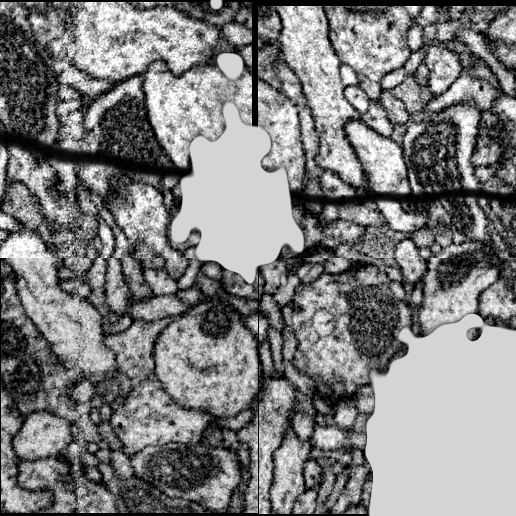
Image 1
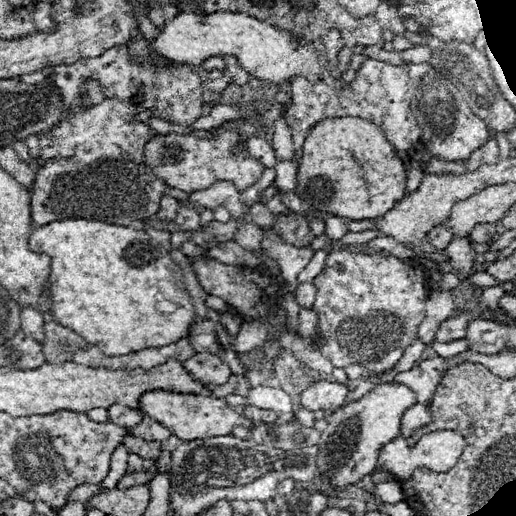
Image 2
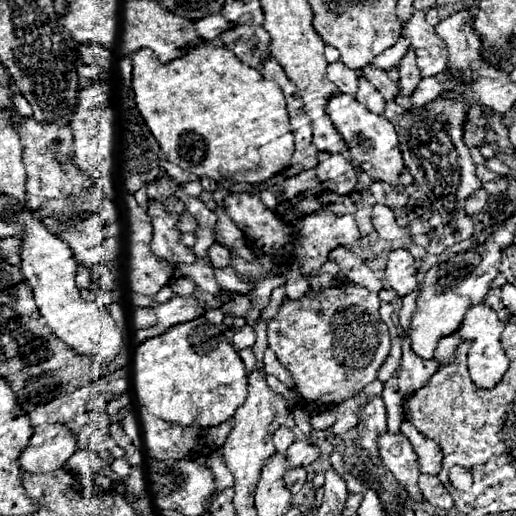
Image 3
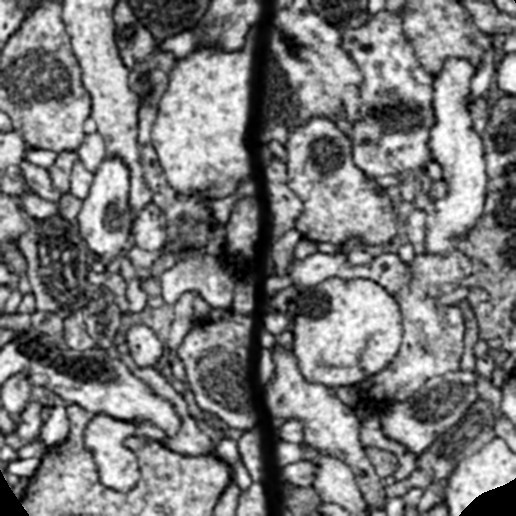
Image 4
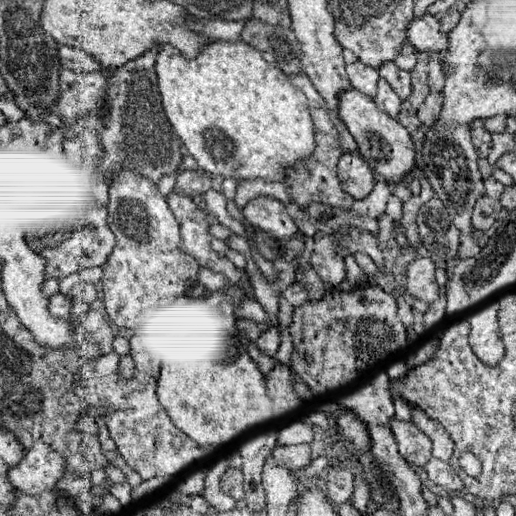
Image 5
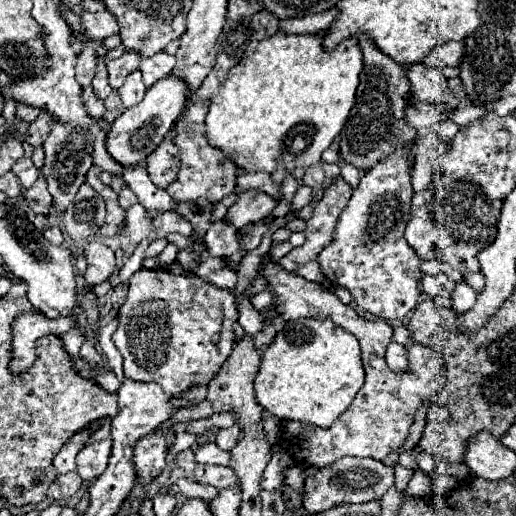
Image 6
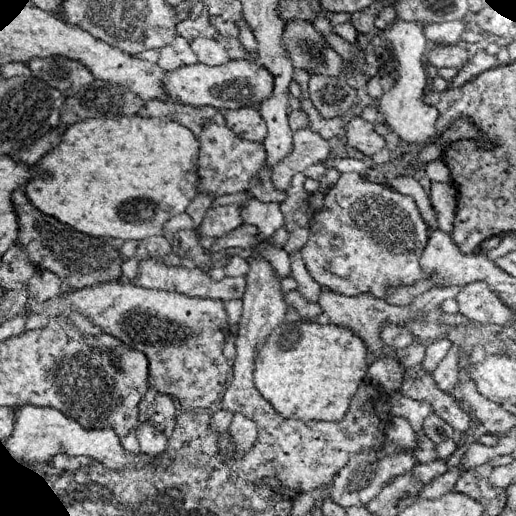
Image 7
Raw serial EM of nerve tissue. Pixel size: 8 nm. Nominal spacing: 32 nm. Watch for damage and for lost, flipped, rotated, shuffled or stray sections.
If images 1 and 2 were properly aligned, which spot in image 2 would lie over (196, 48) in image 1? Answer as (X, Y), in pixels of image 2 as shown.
(34, 283)

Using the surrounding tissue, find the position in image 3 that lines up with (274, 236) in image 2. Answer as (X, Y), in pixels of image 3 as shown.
(230, 281)

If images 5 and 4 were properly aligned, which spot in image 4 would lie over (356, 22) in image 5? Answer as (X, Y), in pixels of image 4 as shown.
(65, 98)

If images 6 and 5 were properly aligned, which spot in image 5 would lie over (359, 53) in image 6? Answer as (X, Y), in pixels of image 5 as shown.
(158, 57)

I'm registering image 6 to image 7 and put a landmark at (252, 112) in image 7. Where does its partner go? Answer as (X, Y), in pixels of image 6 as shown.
(150, 160)

